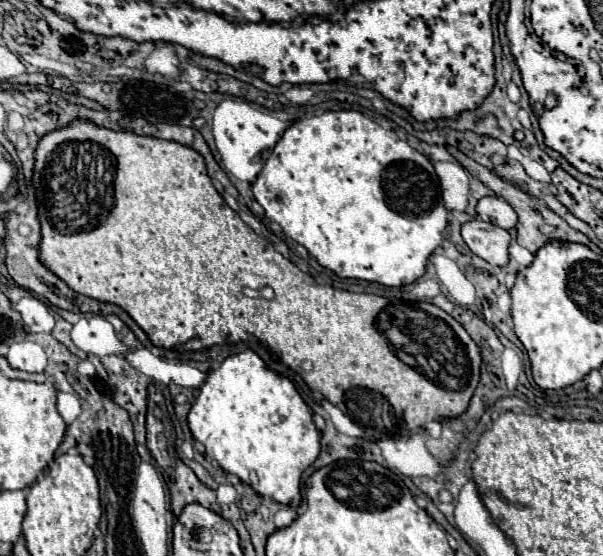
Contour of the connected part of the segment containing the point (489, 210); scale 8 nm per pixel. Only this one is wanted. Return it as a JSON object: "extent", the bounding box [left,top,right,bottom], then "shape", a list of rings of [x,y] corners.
{"extent":[477,196,517,230],"shape":[[[487,196],[487,198],[481,198],[479,204],[477,204],[477,216],[483,218],[483,220],[489,220],[505,230],[511,230],[515,228],[517,224],[517,214],[515,210],[499,196]]]}

